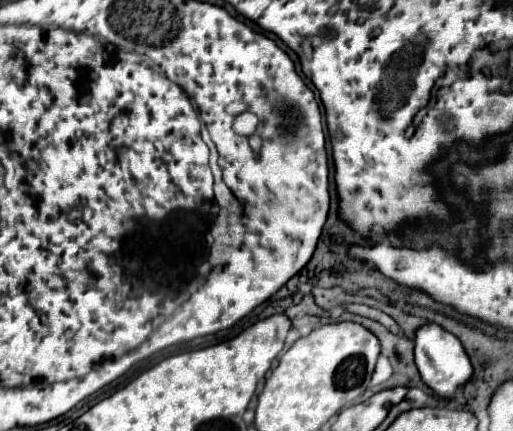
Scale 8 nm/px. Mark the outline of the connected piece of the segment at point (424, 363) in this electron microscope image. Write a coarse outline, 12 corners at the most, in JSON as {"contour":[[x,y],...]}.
{"contour":[[435,323],[415,333],[423,383],[447,401],[473,379],[459,339]]}

